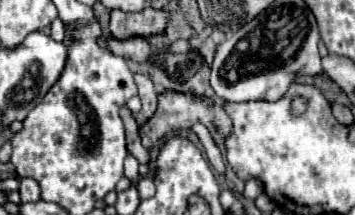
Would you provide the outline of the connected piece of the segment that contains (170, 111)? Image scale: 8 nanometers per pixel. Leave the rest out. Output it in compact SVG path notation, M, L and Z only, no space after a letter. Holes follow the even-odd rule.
M162 91L160 97L158 97L158 109L156 113L140 127L140 139L142 139L142 145L144 147L152 147L156 141L164 139L168 135L168 131L172 129L190 129L194 123L204 123L210 133L216 137L216 143L222 143L222 137L230 131L230 117L224 113L222 107L218 107L216 103L200 97L200 95L194 95L194 93L180 93L180 91ZM212 125L220 125L220 131L216 131Z

